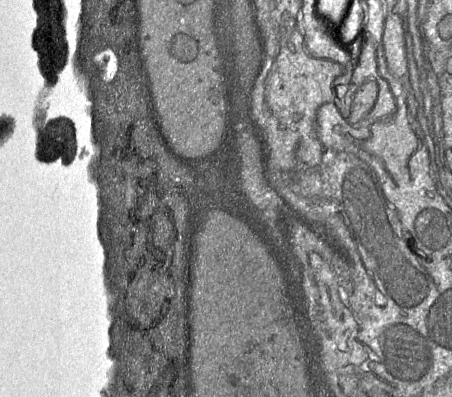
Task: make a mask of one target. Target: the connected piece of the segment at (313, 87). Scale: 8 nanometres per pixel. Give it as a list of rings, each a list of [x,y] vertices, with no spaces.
[[[300,42],[289,47],[281,47],[279,55],[269,73],[266,98],[277,99],[282,106],[295,112],[294,118],[299,126],[296,133],[302,135],[297,148],[297,157],[305,166],[316,167],[324,154],[325,147],[321,143],[315,128],[315,116],[318,109],[325,103],[335,99],[334,81],[343,76],[346,69],[339,63],[327,59],[317,58],[305,50],[305,44]]]

